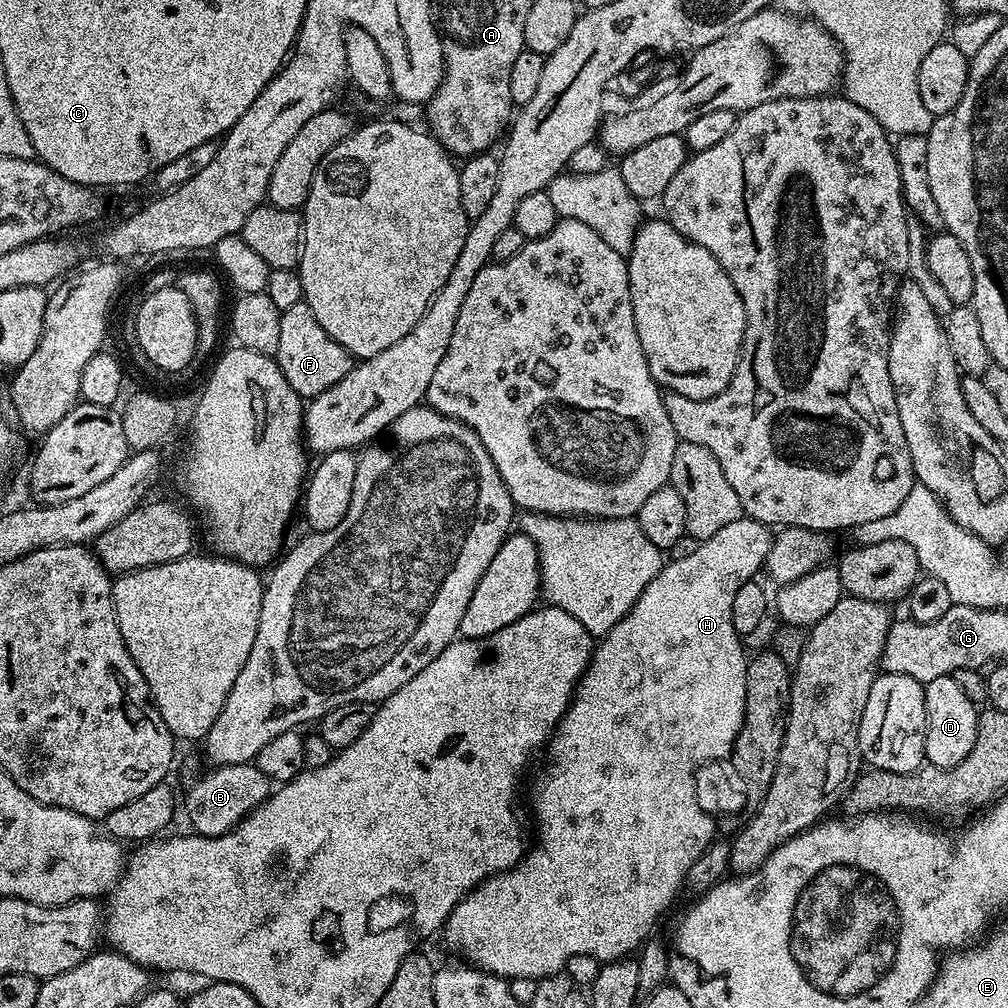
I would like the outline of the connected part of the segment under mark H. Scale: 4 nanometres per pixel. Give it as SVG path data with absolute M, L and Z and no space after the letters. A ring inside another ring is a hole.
M741 518L730 522L730 526L722 526L722 530L714 534L714 538L697 543L694 554L689 554L687 558L669 559L650 582L650 586L642 590L638 602L634 602L634 606L622 620L595 645L588 669L580 675L576 691L572 693L572 703L565 710L546 745L548 761L532 784L532 812L536 815L537 826L540 827L536 832L536 845L533 848L531 845L530 851L516 867L489 876L461 898L444 923L442 936L468 959L465 961L469 965L479 968L481 972L491 972L493 976L507 978L512 982L535 982L543 980L546 976L563 973L563 968L575 956L589 956L590 959L596 960L595 962L615 962L631 957L653 935L652 927L655 926L656 919L675 902L680 887L688 880L691 866L718 836L718 824L715 819L702 828L690 826L686 822L678 824L676 820L668 822L668 792L662 798L662 790L668 790L668 780L696 780L696 770L700 765L710 760L728 760L731 757L732 745L735 744L738 730L744 721L749 657L744 656L744 648L740 645L743 644L742 637L734 630L730 610L734 607L734 594L738 594L741 586L747 580L753 579L757 575L755 572L760 572L765 565L773 537L773 529L757 520Z

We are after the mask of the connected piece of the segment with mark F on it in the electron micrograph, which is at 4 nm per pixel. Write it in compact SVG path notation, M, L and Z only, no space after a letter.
M301 302L298 306L290 306L290 310L281 312L281 325L278 333L278 350L274 357L276 364L282 370L286 382L294 386L301 398L311 398L330 390L354 366L354 357L344 349L322 326L318 326L318 318L310 310L310 306Z

